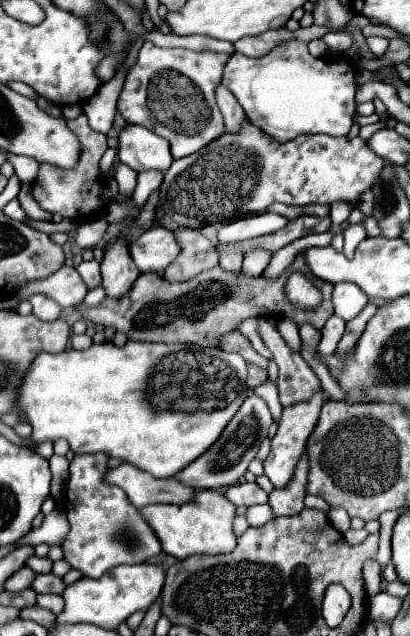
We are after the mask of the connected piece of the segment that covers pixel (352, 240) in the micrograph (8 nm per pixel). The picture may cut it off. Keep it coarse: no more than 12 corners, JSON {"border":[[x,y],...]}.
{"border":[[363,224],[349,226],[345,254],[353,254],[359,242],[367,238]]}

